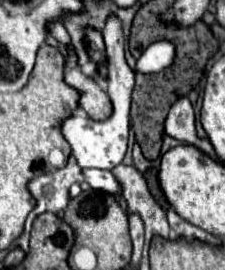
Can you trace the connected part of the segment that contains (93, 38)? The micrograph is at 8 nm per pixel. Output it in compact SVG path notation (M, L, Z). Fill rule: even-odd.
M87 30L87 50L91 60L99 66L99 76L105 78L107 70L103 66L103 58L105 58L105 44L103 44L103 36L95 30Z

